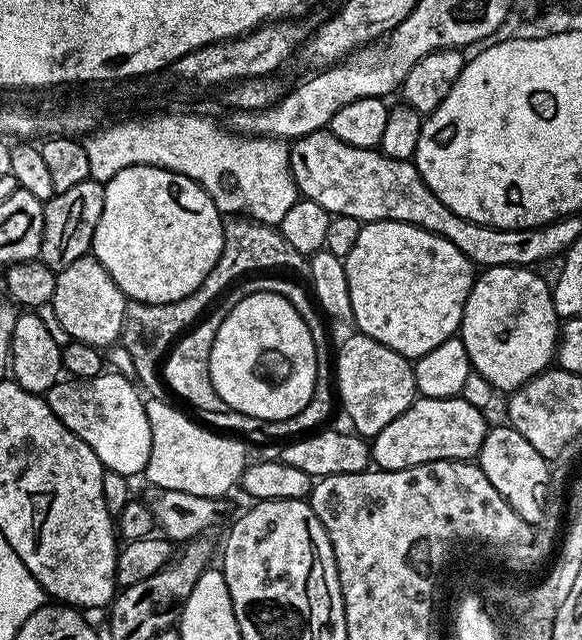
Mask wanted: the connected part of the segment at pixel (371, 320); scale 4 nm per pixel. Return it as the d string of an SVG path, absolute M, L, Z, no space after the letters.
M366 221L355 247L343 258L347 291L351 295L352 324L371 339L399 351L399 355L418 359L435 350L460 330L463 307L475 280L473 262L447 239L420 225L402 221Z

